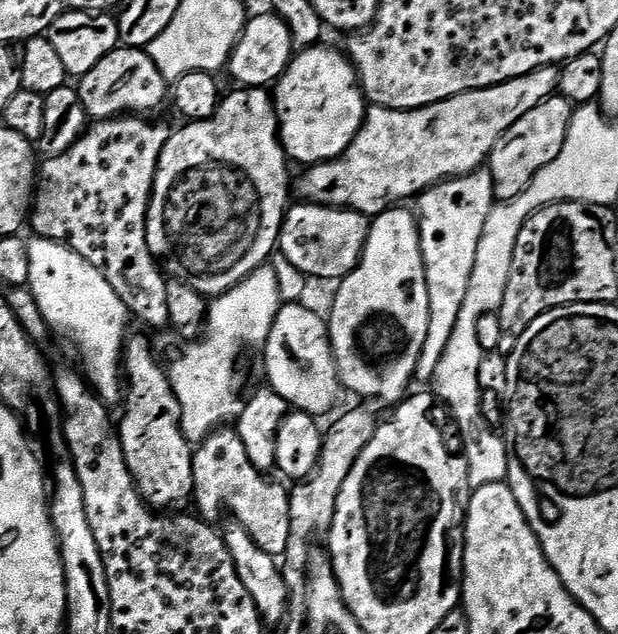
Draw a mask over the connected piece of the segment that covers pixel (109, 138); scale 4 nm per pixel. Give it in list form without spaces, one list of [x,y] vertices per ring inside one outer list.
[[[145,117],[98,119],[86,126],[85,132],[63,153],[40,164],[35,188],[35,202],[31,208],[32,234],[70,247],[83,261],[95,265],[99,273],[119,293],[119,301],[127,305],[130,316],[149,327],[170,326],[167,309],[167,276],[154,259],[147,245],[147,209],[153,192],[153,178],[159,157],[167,145],[170,128],[161,123],[148,123]]]

